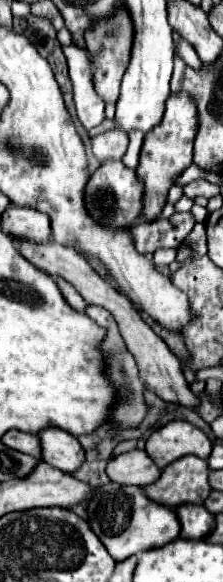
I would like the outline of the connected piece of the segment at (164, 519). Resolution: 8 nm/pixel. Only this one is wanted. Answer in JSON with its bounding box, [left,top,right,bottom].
[87,481,181,561]

